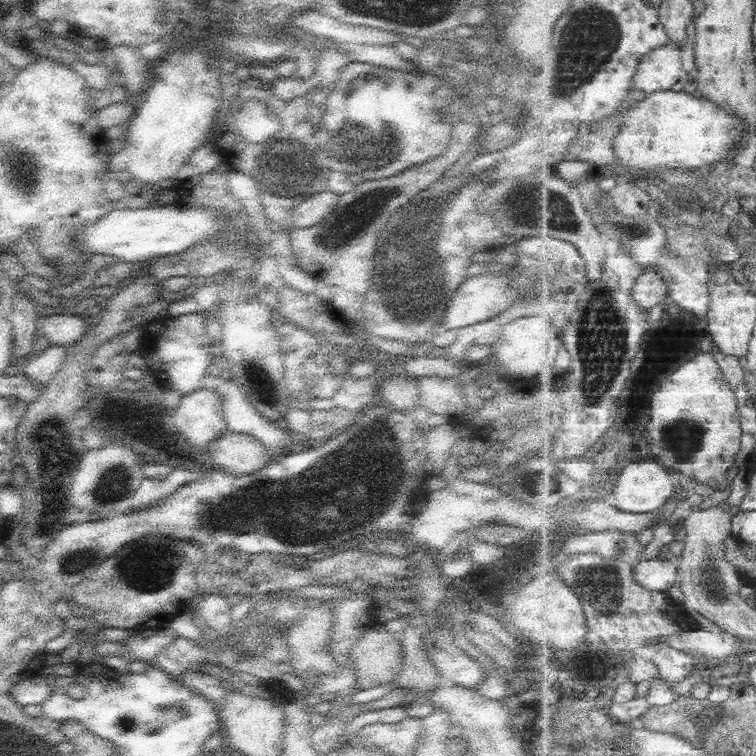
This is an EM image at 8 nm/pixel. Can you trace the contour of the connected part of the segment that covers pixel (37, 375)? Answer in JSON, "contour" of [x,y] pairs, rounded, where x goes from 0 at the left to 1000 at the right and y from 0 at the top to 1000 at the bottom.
{"contour":[[[66,456],[61,463],[44,468],[32,491],[42,505],[63,508],[79,489],[91,462],[82,456]]]}

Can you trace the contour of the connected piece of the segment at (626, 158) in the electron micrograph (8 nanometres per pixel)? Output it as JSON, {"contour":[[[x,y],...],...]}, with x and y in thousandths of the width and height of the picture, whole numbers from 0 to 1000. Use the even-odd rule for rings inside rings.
{"contour":[[[899,118],[899,122],[892,122],[892,119],[866,122],[853,130],[852,134],[847,134],[837,144],[831,148],[825,148],[825,156],[821,159],[820,165],[820,180],[815,183],[815,208],[817,208],[817,220],[829,220],[836,225],[857,225],[857,228],[870,226],[870,224],[878,224],[878,226],[918,226],[918,225],[933,225],[939,222],[942,217],[963,216],[966,206],[971,206],[971,198],[974,198],[974,190],[981,188],[981,175],[987,172],[987,167],[980,164],[980,155],[972,153],[970,148],[964,148],[964,144],[955,143],[948,134],[937,132],[931,128],[922,128],[918,120],[914,118]]]}

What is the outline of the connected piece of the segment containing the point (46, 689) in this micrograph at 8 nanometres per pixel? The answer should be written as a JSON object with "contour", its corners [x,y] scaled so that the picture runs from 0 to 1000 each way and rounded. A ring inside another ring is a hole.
{"contour":[[[63,888],[32,898],[19,907],[19,927],[26,934],[58,931],[71,915],[71,901]]]}

